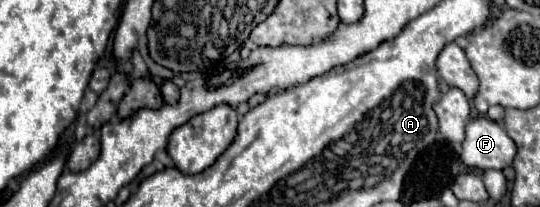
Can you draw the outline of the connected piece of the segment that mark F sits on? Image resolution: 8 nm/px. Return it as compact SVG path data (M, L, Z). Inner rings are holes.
M479 116L465 126L461 160L471 168L503 170L515 158L515 142L493 120Z

